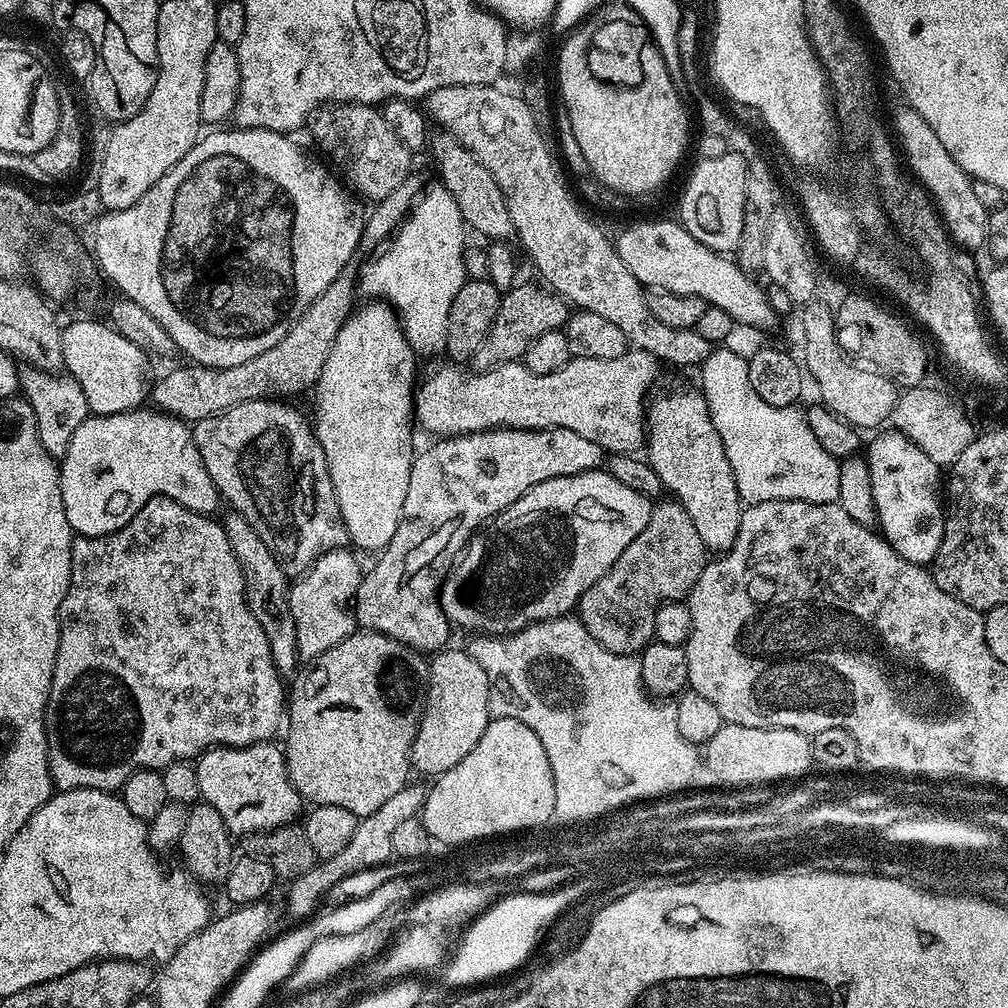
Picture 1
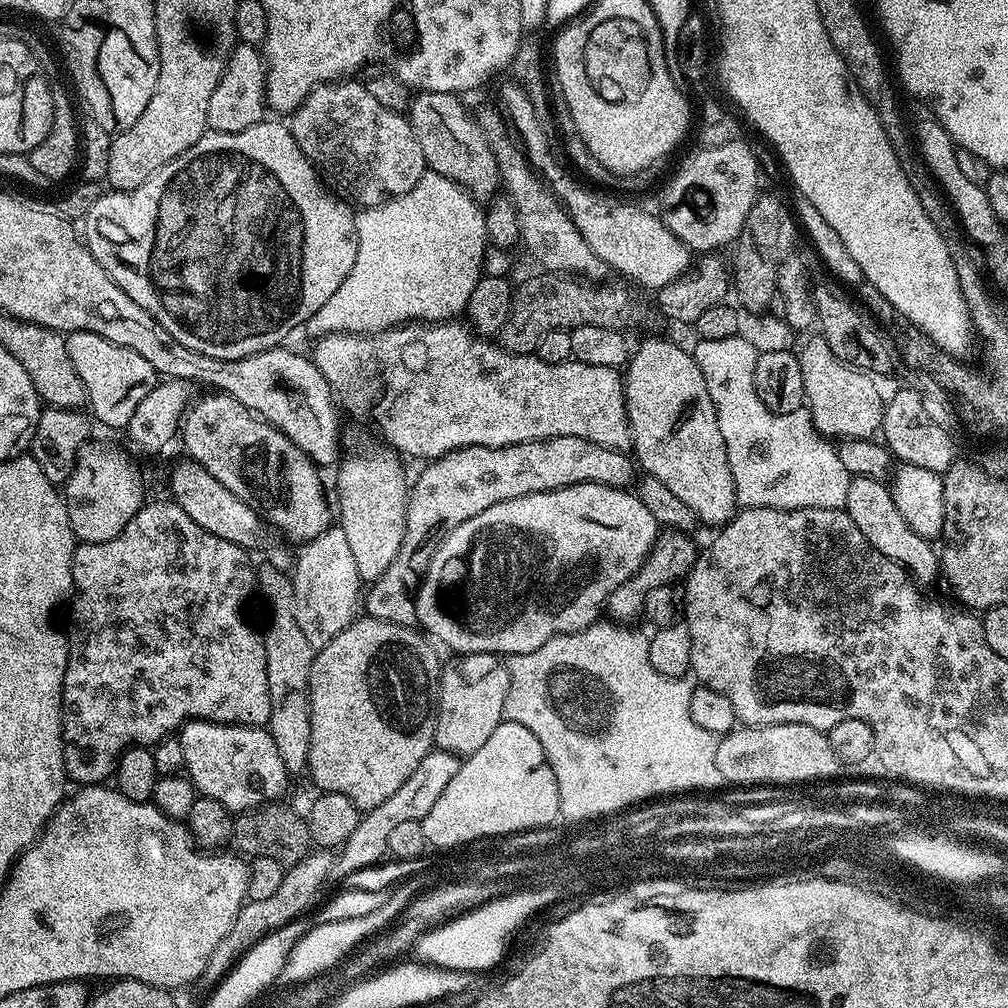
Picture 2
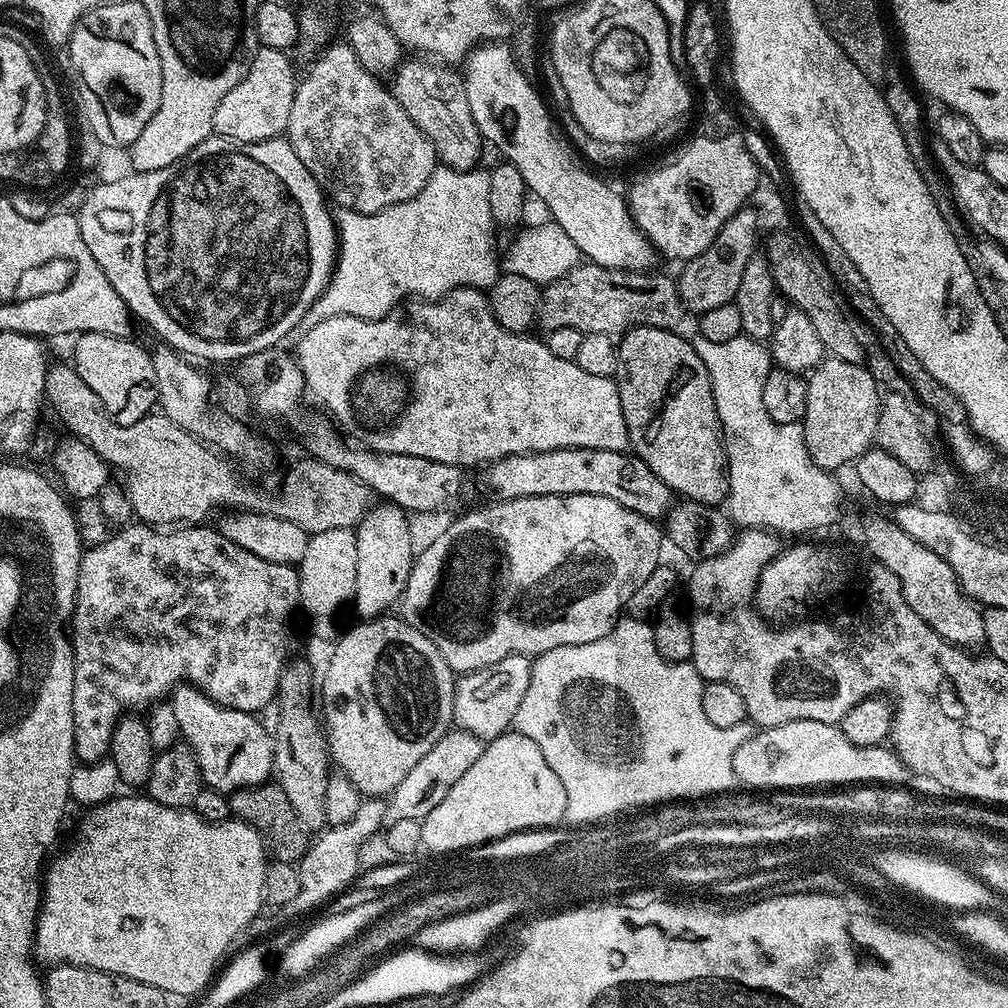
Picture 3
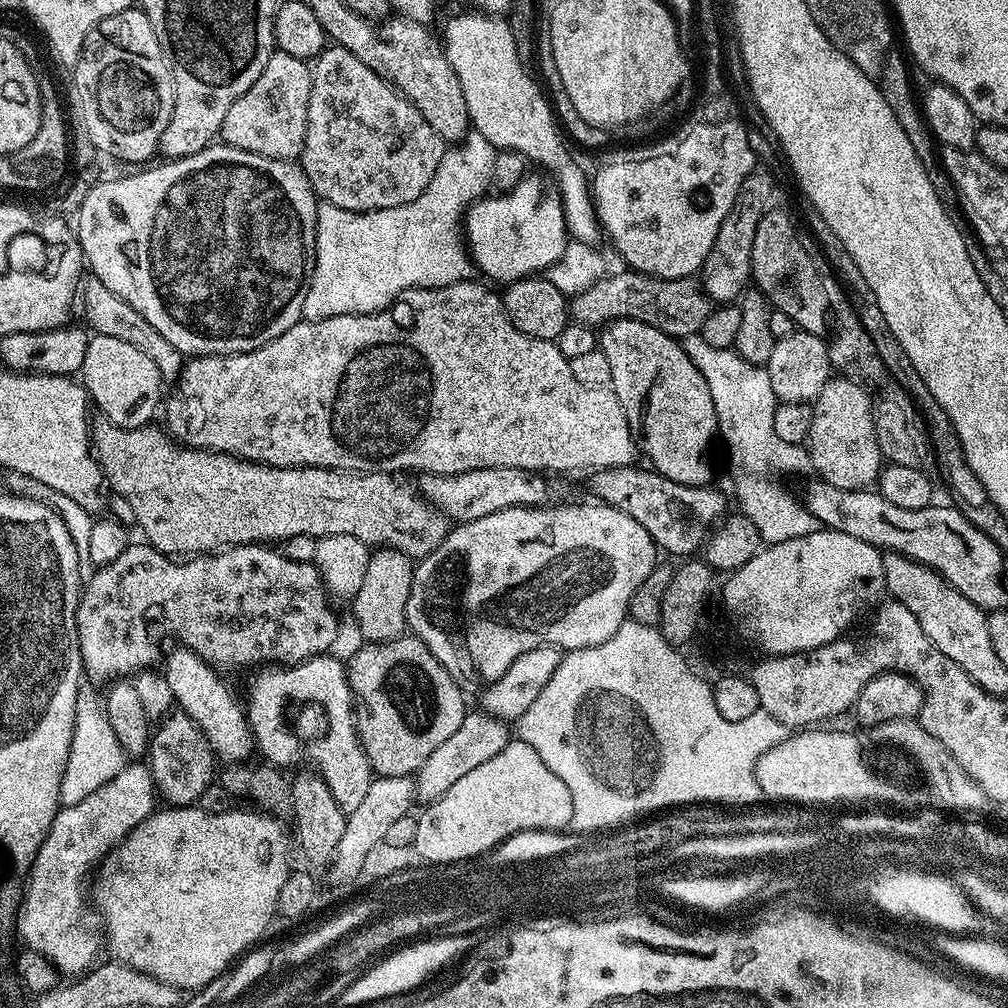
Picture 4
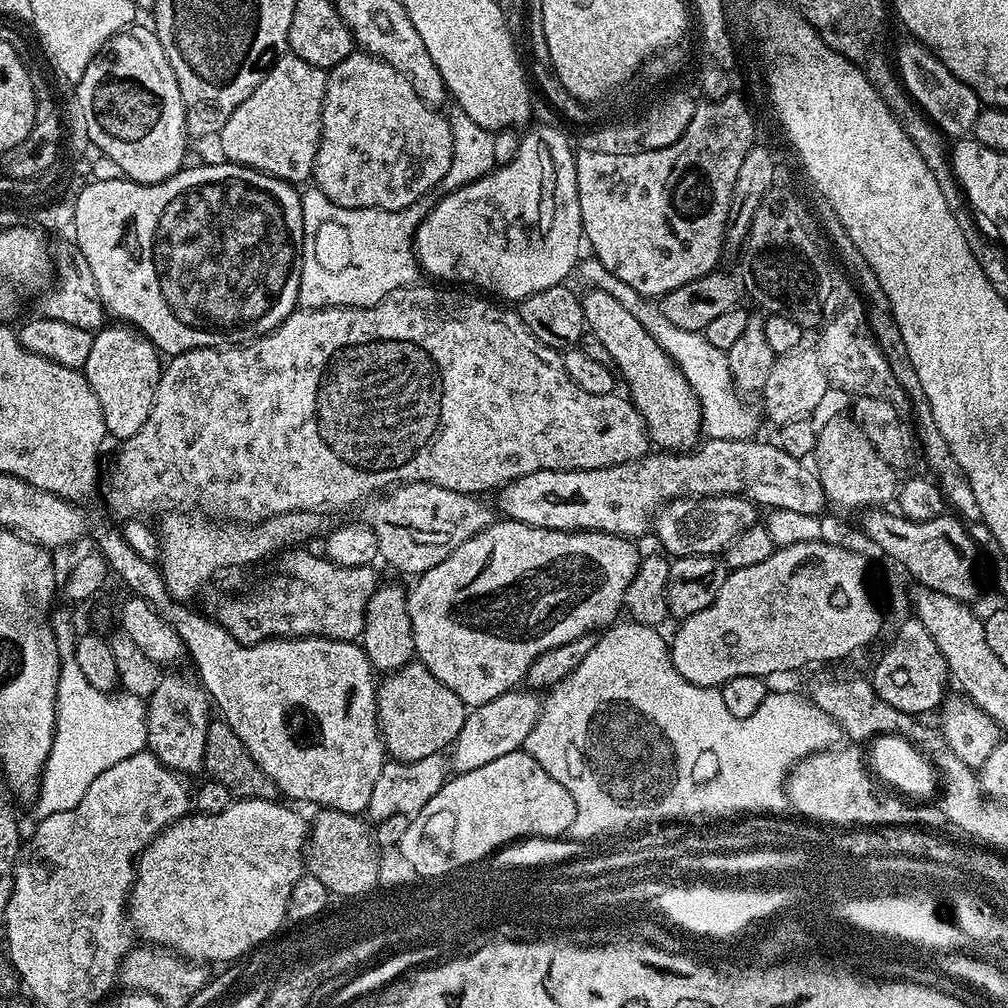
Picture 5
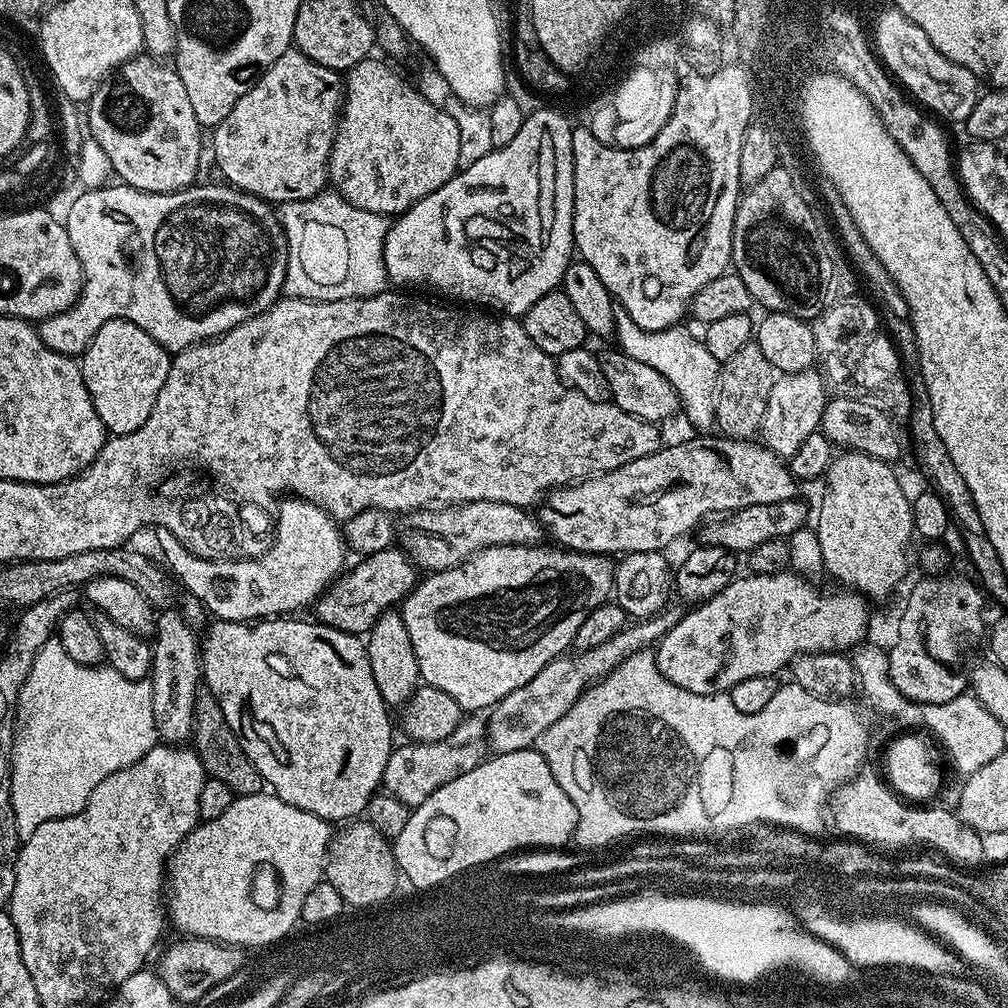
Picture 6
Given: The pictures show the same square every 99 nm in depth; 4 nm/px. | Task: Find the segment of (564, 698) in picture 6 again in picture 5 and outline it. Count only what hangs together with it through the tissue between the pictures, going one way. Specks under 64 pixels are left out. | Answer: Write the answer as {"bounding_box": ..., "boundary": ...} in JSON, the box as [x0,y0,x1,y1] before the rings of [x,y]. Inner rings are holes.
{"bounding_box":[450,690,542,773],"boundary":[[[513,690],[486,702],[482,706],[471,709],[464,717],[464,725],[458,734],[455,744],[451,745],[450,768],[453,773],[478,770],[478,766],[486,766],[486,762],[494,762],[494,758],[502,758],[502,754],[519,752],[524,747],[530,730],[534,730],[534,722],[538,722],[542,700],[535,691]]]}

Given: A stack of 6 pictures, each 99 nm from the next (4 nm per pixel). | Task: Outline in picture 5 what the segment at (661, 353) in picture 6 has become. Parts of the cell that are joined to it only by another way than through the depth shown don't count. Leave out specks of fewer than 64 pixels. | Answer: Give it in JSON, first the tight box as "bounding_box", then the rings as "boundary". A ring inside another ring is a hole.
{"bounding_box":[638,311,761,440],"boundary":[[[641,311],[638,317],[645,331],[652,335],[654,342],[662,346],[662,350],[680,369],[680,373],[690,384],[690,390],[694,390],[700,403],[700,426],[703,435],[709,440],[753,439],[759,433],[756,431],[760,428],[761,417],[758,412],[756,417],[755,410],[740,401],[742,396],[731,378],[728,353],[718,350],[718,346],[710,346],[703,332],[678,330],[678,326],[666,322],[666,318],[657,311]]]}

